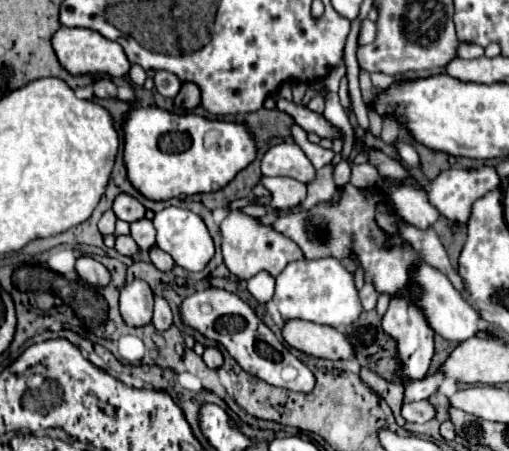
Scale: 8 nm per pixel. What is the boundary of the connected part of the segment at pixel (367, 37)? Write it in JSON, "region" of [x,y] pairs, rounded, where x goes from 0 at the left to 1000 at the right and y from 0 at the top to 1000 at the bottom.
{"region":[[[717,42],[711,53],[703,78],[705,100],[719,100],[735,91],[739,82],[739,53],[725,42]]]}

